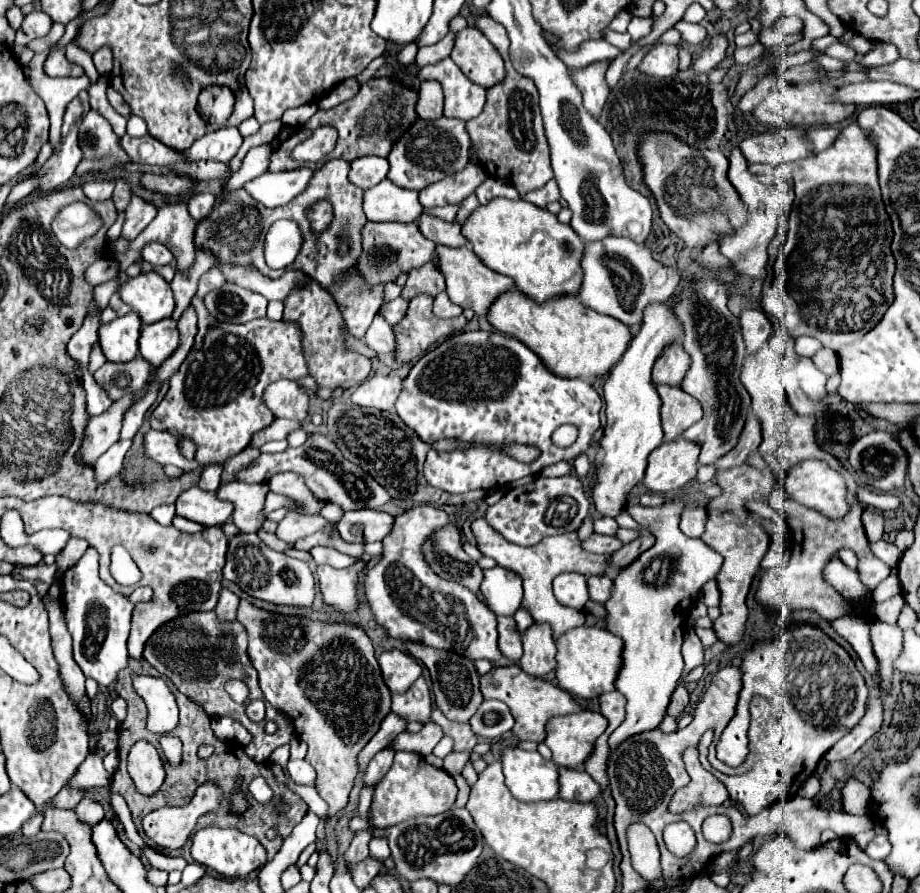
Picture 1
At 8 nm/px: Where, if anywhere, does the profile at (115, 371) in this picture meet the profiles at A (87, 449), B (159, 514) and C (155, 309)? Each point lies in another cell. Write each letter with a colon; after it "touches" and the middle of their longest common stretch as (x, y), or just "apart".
A: touches (124, 396)
B: apart
C: apart

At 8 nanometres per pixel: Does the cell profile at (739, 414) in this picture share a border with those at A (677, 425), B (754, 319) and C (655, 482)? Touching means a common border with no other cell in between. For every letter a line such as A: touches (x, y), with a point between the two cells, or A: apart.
A: touches (698, 403)
B: touches (742, 335)
C: touches (697, 446)

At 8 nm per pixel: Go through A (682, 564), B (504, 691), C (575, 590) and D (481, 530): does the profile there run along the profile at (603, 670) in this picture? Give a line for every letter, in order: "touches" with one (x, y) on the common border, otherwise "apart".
A: touches (621, 653)
B: touches (568, 692)
C: apart
D: touches (568, 630)

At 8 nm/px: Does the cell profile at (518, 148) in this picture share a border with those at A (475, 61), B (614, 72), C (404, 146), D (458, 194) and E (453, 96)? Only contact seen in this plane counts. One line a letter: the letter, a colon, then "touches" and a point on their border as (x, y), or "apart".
A: touches (498, 53)
B: apart
C: touches (468, 135)
D: touches (485, 170)
E: touches (482, 108)

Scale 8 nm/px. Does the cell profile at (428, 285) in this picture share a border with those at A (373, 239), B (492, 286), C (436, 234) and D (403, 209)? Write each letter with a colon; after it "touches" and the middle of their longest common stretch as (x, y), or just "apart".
A: touches (422, 264)
B: touches (441, 272)
C: apart
D: apart

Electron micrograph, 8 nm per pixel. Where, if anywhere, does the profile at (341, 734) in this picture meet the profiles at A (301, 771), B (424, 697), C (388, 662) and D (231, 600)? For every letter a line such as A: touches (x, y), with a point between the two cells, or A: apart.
A: touches (313, 770)
B: touches (391, 701)
C: touches (382, 677)
D: touches (237, 610)

